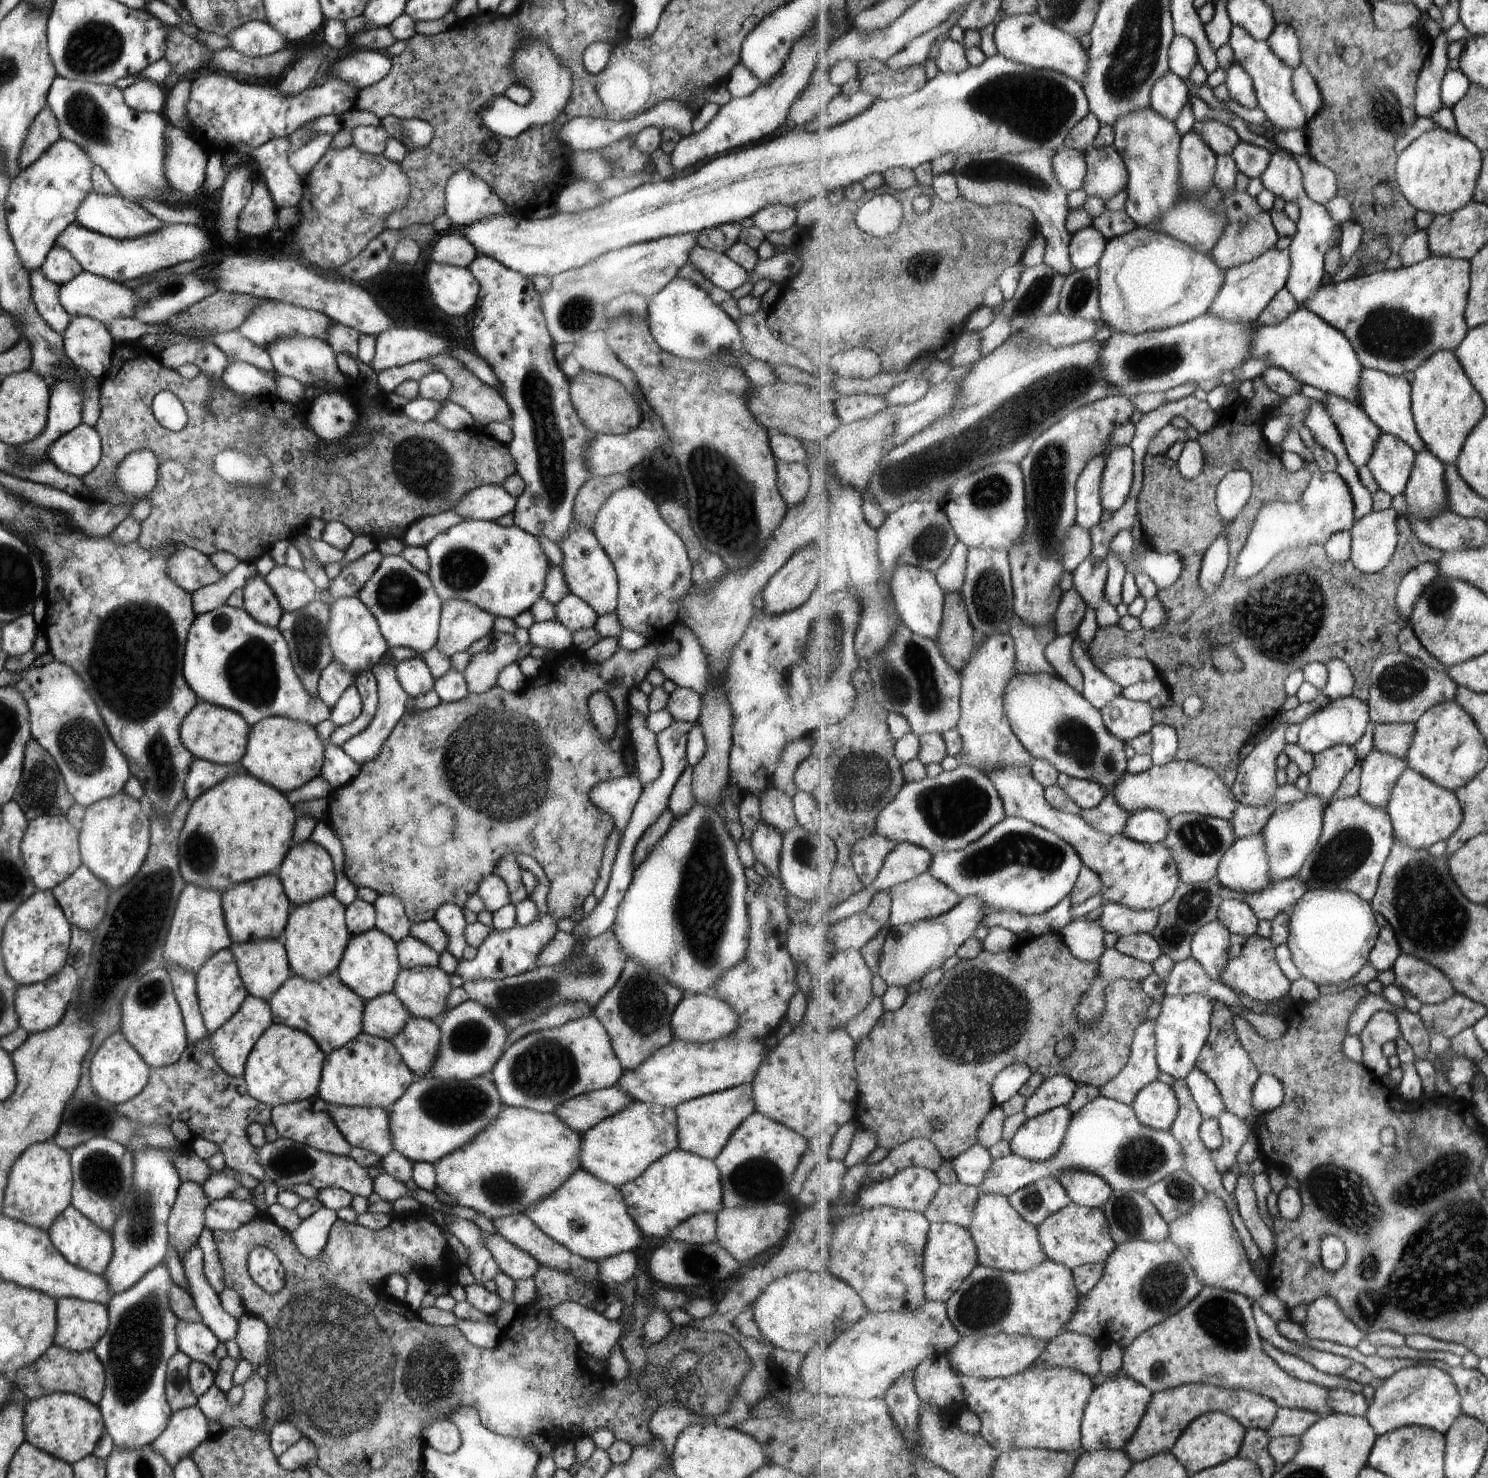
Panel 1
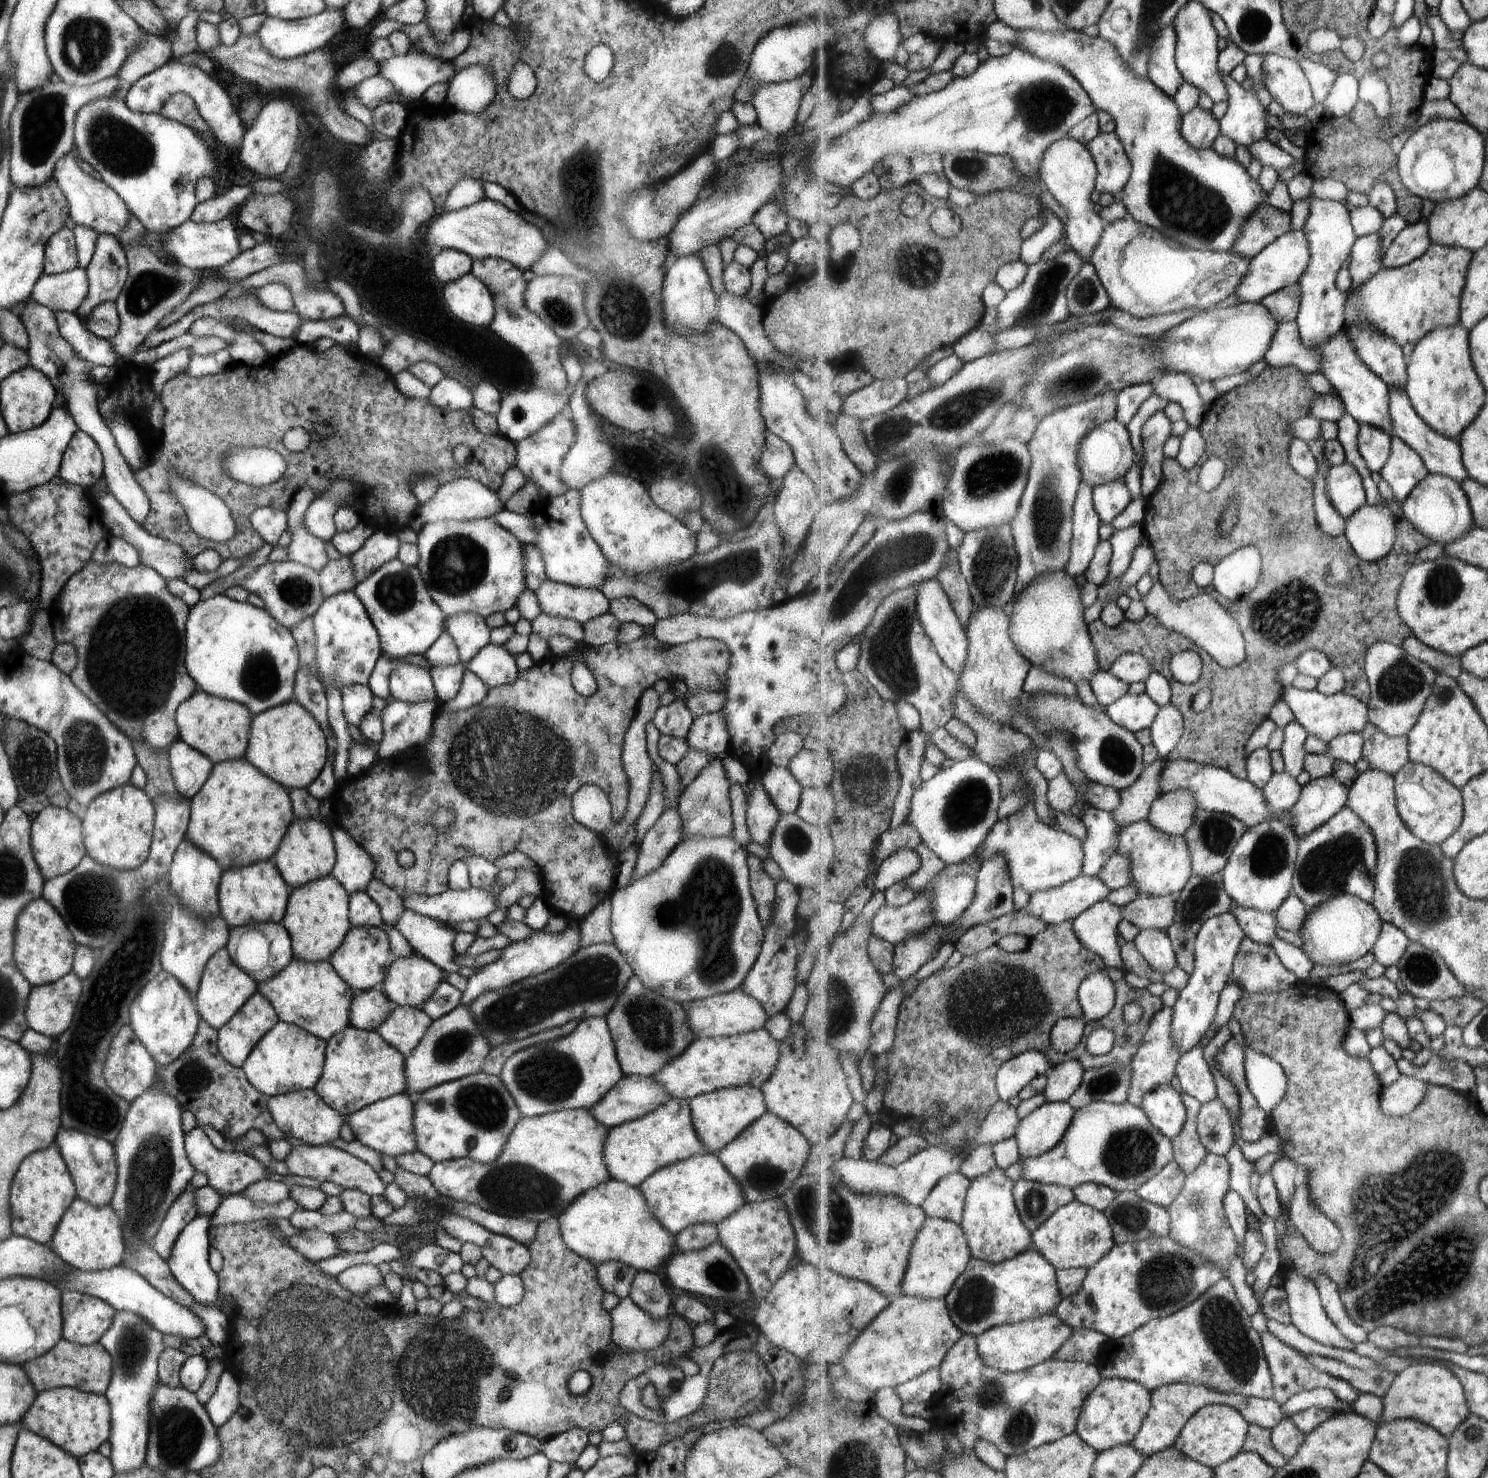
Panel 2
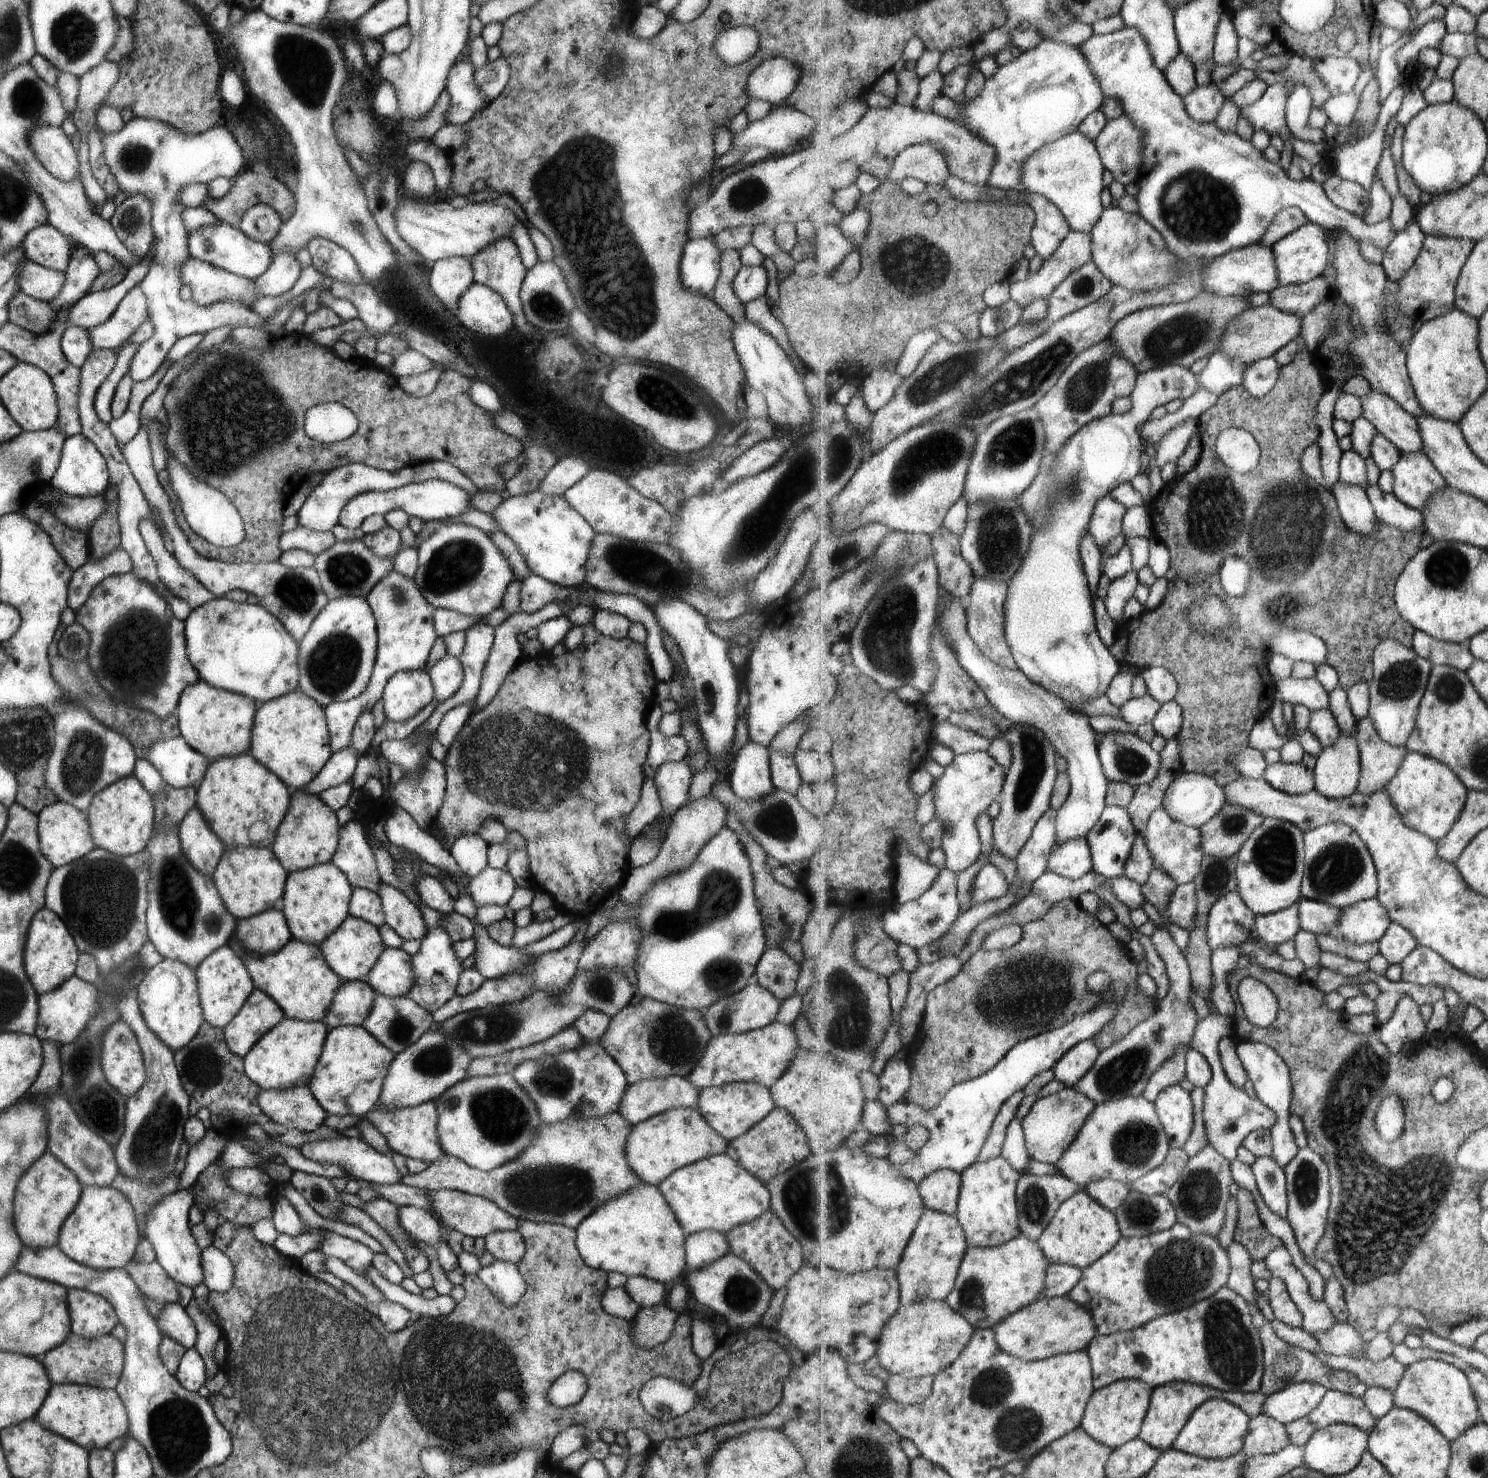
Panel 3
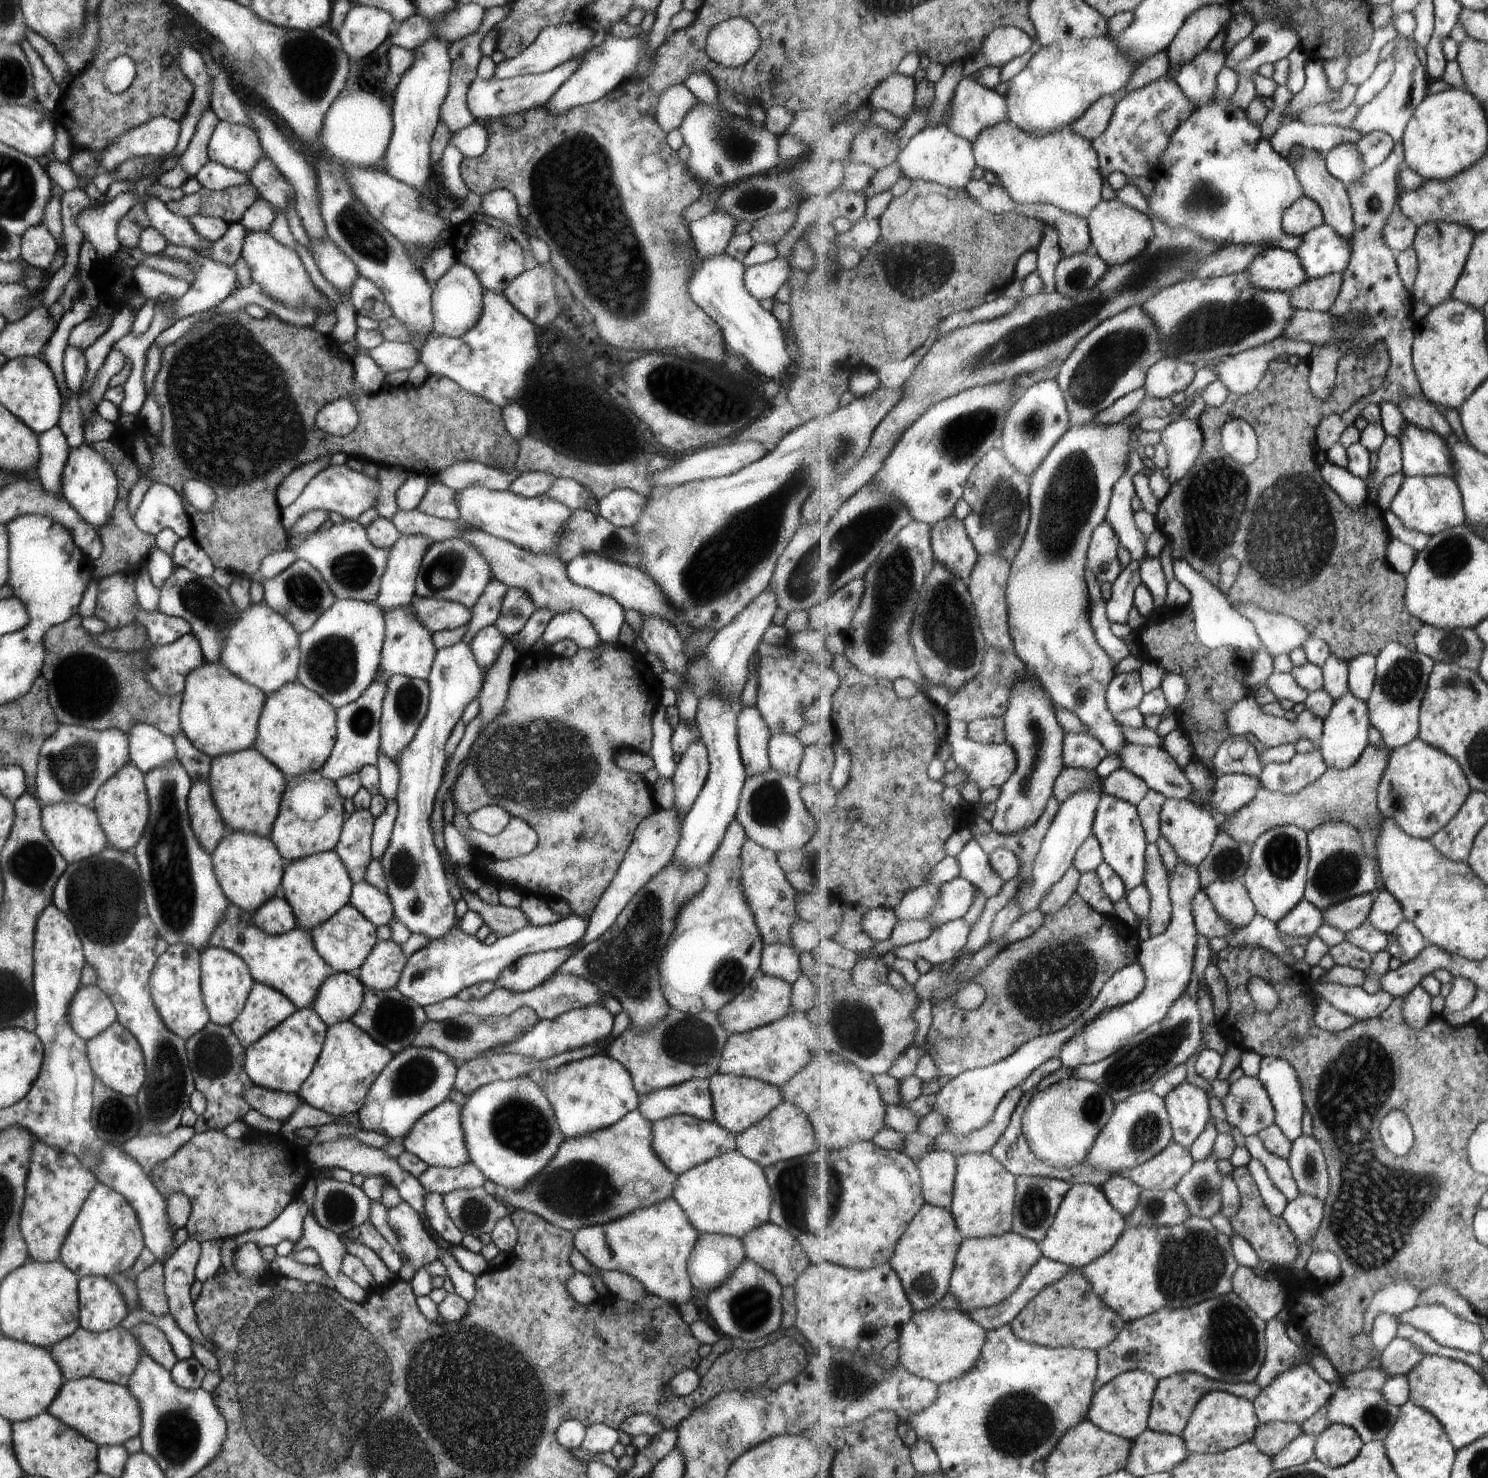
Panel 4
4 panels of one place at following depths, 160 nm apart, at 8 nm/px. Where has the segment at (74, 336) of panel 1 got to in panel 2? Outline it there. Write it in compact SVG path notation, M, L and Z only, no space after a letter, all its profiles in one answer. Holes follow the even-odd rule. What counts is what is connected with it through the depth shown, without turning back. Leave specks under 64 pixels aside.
M105 232L97 236L85 274L88 282L87 294L74 313L81 323L99 302L114 302L127 279L126 253L113 234Z

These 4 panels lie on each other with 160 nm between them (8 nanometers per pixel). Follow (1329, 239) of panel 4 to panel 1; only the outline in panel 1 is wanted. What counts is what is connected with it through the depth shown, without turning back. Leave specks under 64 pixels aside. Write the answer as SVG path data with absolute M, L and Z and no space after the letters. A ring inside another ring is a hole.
M1288 247L1285 250L1273 248L1259 259L1231 268L1227 271L1226 283L1223 284L1218 298L1209 308L1208 314L1231 322L1258 322L1259 317L1278 292L1286 288L1292 266L1291 250Z

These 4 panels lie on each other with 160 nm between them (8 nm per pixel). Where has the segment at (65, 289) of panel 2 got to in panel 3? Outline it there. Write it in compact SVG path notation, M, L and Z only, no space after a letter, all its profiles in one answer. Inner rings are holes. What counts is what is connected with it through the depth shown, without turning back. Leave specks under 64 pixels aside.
M21 260L19 266L17 286L20 292L45 303L59 294L65 282L63 271L53 271L27 260Z

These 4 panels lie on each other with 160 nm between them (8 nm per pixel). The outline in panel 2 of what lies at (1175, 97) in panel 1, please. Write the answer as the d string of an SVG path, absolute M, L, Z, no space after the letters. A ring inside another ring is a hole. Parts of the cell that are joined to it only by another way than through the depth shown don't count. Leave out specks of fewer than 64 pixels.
M1171 24L1167 28L1161 28L1151 40L1148 75L1148 78L1151 78L1171 98L1179 92L1184 80L1176 61L1177 55L1178 33L1174 24Z

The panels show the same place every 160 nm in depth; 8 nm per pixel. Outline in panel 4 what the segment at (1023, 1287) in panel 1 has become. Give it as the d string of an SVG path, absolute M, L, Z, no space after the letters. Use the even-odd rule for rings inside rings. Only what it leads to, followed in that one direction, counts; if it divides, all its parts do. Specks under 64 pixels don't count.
M1014 1231L1003 1236L964 1238L952 1276L950 1292L959 1296L966 1310L997 1306L1023 1284L1031 1268L1034 1268L1043 1256L1039 1244Z

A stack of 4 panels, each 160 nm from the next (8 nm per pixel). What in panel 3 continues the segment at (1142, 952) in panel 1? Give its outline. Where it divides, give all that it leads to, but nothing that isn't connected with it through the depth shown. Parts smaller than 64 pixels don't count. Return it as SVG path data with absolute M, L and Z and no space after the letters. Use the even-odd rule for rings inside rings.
M1163 927L1150 937L1154 944L1158 957L1164 963L1170 980L1166 996L1159 1002L1155 1014L1141 1022L1135 1030L1131 1030L1127 1036L1117 1040L1111 1047L1102 1050L1097 1063L1077 1084L1075 1089L1095 1100L1095 1104L1103 1104L1109 1101L1119 1101L1129 1096L1139 1097L1145 1092L1149 1080L1153 1075L1173 1056L1177 1056L1180 1050L1189 1049L1193 1042L1193 1032L1197 1028L1197 1014L1191 1006L1189 996L1193 991L1191 968L1186 956L1181 954L1175 940L1171 938L1168 929Z

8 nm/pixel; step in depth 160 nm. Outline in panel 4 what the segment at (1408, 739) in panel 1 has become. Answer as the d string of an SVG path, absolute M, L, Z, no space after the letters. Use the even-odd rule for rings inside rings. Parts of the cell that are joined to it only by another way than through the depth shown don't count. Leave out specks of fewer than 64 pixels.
M1386 744L1382 748L1369 745L1354 766L1347 770L1329 768L1317 782L1309 784L1297 794L1273 793L1261 787L1257 798L1251 804L1241 808L1239 812L1233 814L1233 818L1220 824L1221 831L1235 836L1237 842L1249 842L1254 845L1265 832L1277 826L1297 826L1309 834L1321 824L1329 824L1329 822L1351 824L1355 830L1359 830L1367 856L1375 860L1375 866L1379 868L1378 891L1387 891L1381 873L1381 858L1379 858L1379 834L1383 830L1384 815L1379 809L1377 795L1379 784L1382 784L1383 776L1386 776L1387 766L1390 764L1390 752Z

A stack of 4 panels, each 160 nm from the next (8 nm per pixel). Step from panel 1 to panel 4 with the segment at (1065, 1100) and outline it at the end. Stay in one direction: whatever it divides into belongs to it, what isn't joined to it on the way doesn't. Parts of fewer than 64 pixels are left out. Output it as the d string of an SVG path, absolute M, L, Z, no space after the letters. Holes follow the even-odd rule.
M1179 860L1179 864L1173 868L1173 874L1170 877L1170 896L1174 905L1171 925L1161 936L1141 941L1138 963L1147 976L1145 991L1133 1002L1111 1008L1097 1016L1095 1020L1087 1022L1085 1028L1061 1048L1059 1056L1062 1066L1075 1069L1110 1058L1121 1048L1130 1044L1139 1032L1164 1020L1169 1014L1169 1008L1187 992L1191 974L1194 973L1199 935L1195 918L1193 918L1193 900L1201 891L1203 888L1201 888L1201 874L1199 874L1198 866L1191 866Z

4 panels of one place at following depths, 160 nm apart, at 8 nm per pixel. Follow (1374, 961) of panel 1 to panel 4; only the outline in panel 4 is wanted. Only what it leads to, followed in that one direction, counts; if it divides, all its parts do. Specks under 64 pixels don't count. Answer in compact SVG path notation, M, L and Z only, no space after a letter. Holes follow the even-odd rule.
M1405 921L1398 931L1389 935L1388 952L1403 963L1413 963L1427 948L1427 938L1417 924Z

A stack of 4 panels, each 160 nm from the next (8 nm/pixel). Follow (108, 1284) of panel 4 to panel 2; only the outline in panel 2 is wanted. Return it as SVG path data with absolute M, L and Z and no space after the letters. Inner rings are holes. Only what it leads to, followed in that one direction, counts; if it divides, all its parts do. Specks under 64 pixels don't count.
M73 1290L61 1291L60 1302L63 1318L61 1339L82 1346L98 1342L111 1326L116 1312L109 1304Z

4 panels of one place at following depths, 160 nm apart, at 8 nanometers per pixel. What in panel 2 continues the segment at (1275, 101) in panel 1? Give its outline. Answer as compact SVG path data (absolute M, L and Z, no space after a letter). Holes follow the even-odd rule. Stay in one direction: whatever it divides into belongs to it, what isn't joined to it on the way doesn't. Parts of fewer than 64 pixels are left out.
M1263 54L1265 88L1291 114L1306 115L1315 107L1314 89L1299 60L1281 54Z

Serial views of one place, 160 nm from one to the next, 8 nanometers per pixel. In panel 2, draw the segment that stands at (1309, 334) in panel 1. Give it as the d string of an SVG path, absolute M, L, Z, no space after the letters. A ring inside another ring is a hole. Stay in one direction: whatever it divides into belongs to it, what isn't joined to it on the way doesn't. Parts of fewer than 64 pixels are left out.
M1346 329L1341 330L1331 340L1319 344L1319 348L1314 348L1314 350L1318 350L1319 354L1323 356L1321 358L1323 364L1319 368L1319 373L1323 374L1331 382L1331 386L1337 390L1338 396L1341 396L1345 402L1347 413L1351 414L1359 423L1381 428L1383 432L1387 432L1389 436L1393 437L1395 424L1391 420L1391 388L1385 380L1371 372L1367 368L1367 364L1359 358L1355 346L1347 338Z

